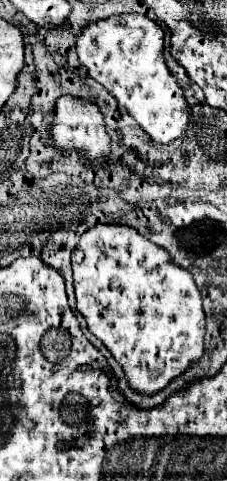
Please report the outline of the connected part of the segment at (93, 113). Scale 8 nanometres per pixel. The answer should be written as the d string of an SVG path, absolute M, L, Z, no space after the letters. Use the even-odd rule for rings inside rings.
M61 95L57 99L57 103L55 103L53 123L51 123L49 135L51 135L53 147L57 151L61 151L63 157L67 157L71 151L81 153L87 161L95 161L99 157L103 157L103 159L109 157L111 137L107 133L103 113L101 113L101 109L99 109L97 103L89 103L87 99L73 97L73 95Z

